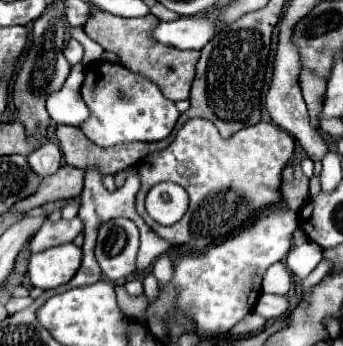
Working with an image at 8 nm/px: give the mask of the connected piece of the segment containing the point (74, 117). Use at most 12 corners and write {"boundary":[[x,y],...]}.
{"boundary":[[76,64],[62,90],[48,96],[54,124],[78,128],[90,110],[80,94],[84,64]]}

